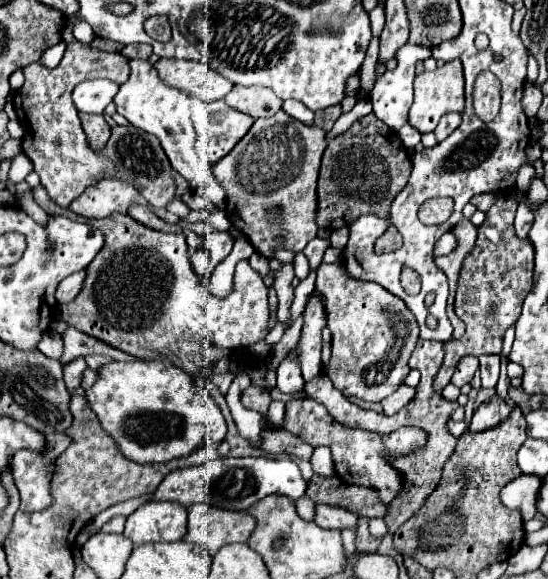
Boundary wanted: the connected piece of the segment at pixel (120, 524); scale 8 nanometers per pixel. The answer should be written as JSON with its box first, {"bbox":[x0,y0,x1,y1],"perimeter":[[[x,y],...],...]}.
{"bbox":[101,515,125,533],"perimeter":[[[119,515],[119,517],[113,517],[111,521],[107,521],[101,527],[101,531],[105,531],[105,533],[123,533],[123,527],[125,527],[125,517]]]}

